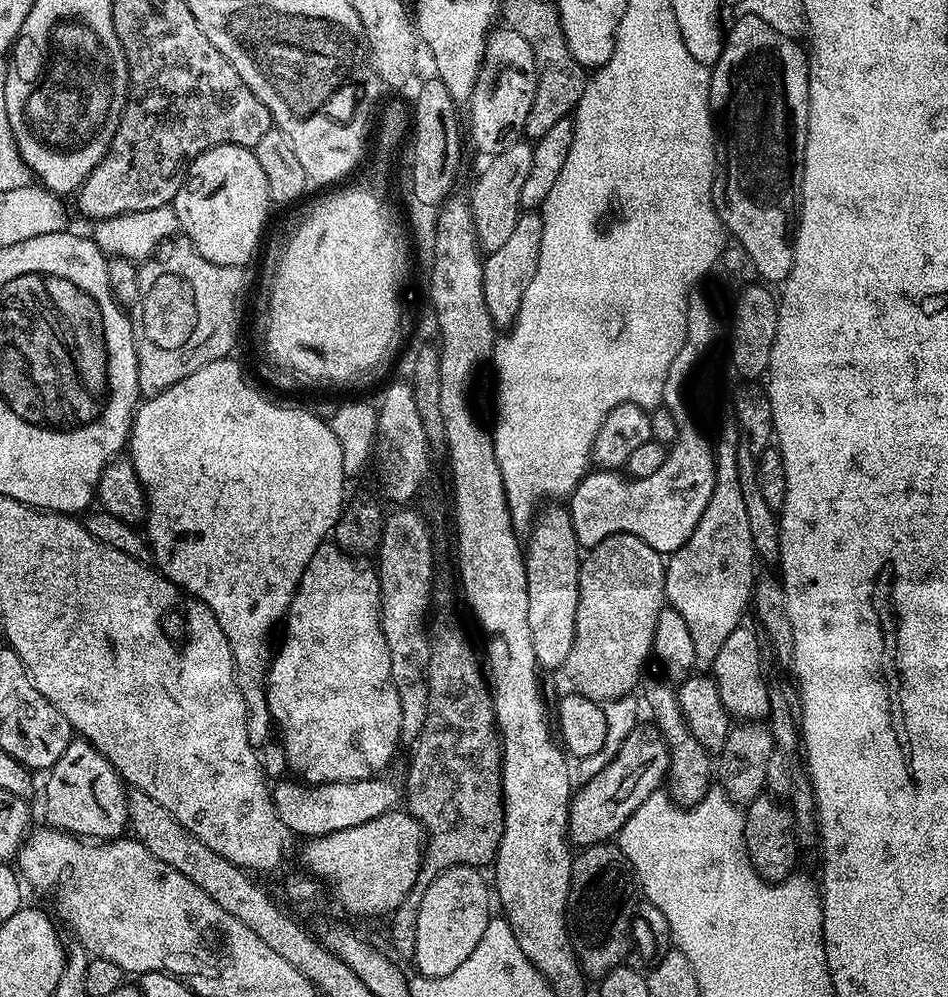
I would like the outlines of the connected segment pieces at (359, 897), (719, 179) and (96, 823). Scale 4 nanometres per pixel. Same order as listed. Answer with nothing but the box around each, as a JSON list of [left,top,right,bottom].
[[304,810,425,916],[708,14,808,285],[44,738,129,842]]

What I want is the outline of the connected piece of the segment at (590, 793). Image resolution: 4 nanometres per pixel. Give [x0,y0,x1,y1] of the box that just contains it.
[568,723,669,848]

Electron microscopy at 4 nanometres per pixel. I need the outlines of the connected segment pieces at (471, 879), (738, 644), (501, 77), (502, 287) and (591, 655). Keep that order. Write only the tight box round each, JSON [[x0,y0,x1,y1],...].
[[414,868,490,978],[710,626,769,722],[466,26,538,158],[484,210,542,330],[566,532,666,702]]

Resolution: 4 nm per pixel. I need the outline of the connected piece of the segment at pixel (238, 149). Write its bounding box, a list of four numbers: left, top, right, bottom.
[170,144,270,266]

